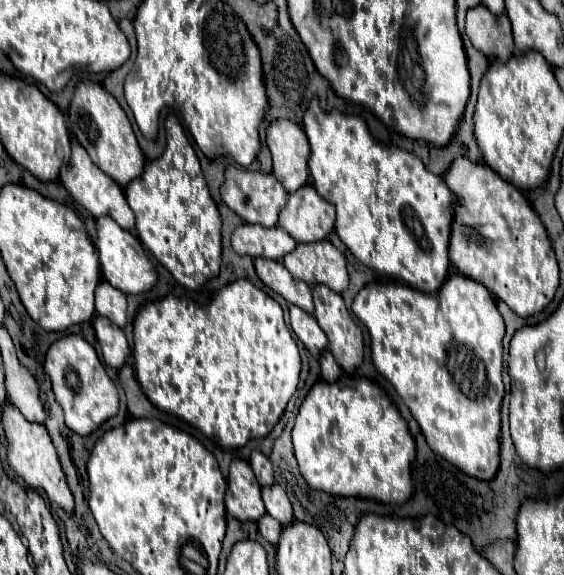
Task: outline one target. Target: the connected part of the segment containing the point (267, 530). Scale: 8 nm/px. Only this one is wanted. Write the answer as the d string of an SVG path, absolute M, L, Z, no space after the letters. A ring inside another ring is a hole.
M265 514L263 518L259 518L259 532L261 532L261 536L267 540L267 542L271 542L273 546L277 544L277 540L279 540L279 534L281 534L281 524L275 520L275 518L271 518L269 514Z

